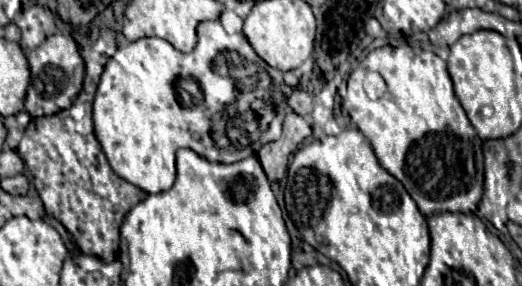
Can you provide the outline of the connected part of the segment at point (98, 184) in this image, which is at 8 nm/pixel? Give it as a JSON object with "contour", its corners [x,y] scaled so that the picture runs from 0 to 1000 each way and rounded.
{"contour":[[[161,168],[157,203],[165,217],[165,266],[161,266],[157,322],[153,322],[149,350],[134,378],[126,378],[103,406],[65,413],[46,462],[46,483],[38,490],[34,538],[42,545],[42,559],[50,566],[54,594],[65,615],[65,650],[69,650],[69,664],[73,664],[73,678],[88,720],[88,741],[100,748],[107,769],[115,769],[126,790],[126,804],[142,825],[142,846],[153,867],[153,881],[188,895],[199,916],[215,916],[226,895],[230,783],[234,783],[238,755],[253,734],[253,720],[272,706],[284,678],[218,608],[218,594],[211,587],[211,573],[207,573],[207,559],[203,559],[180,469],[176,360],[192,287],[195,238],[199,238],[207,196],[184,182],[180,168]]]}

